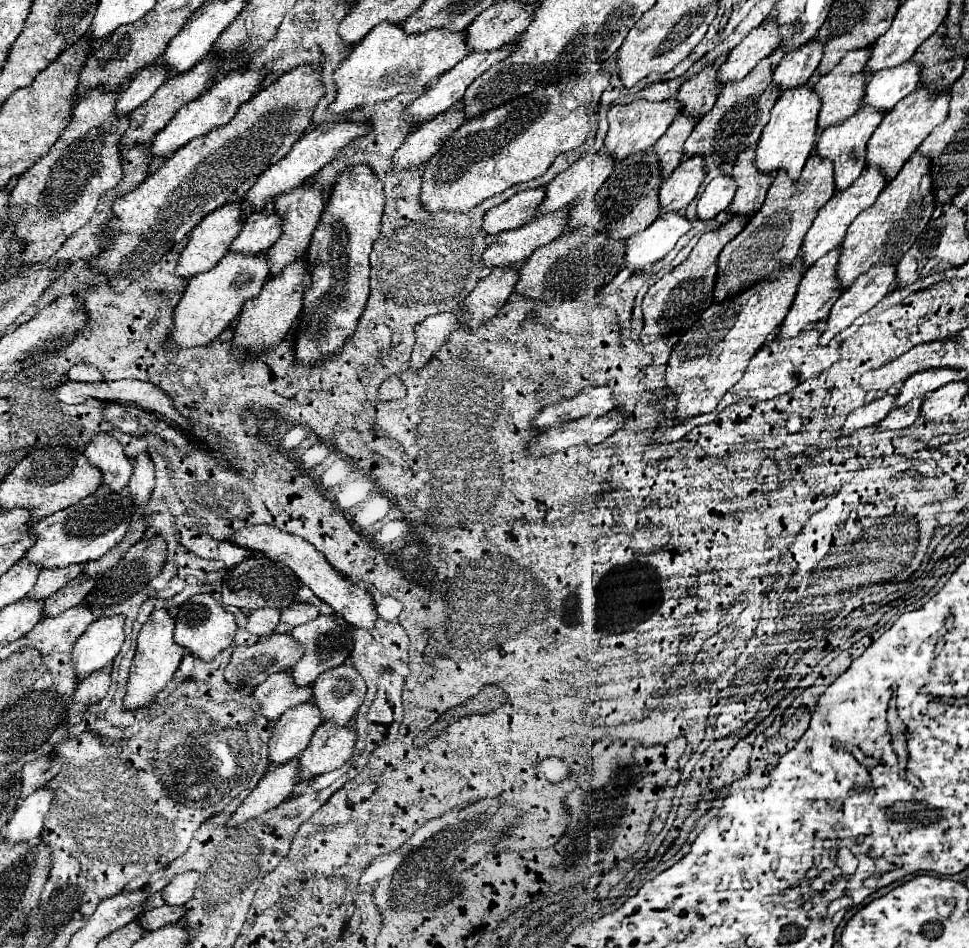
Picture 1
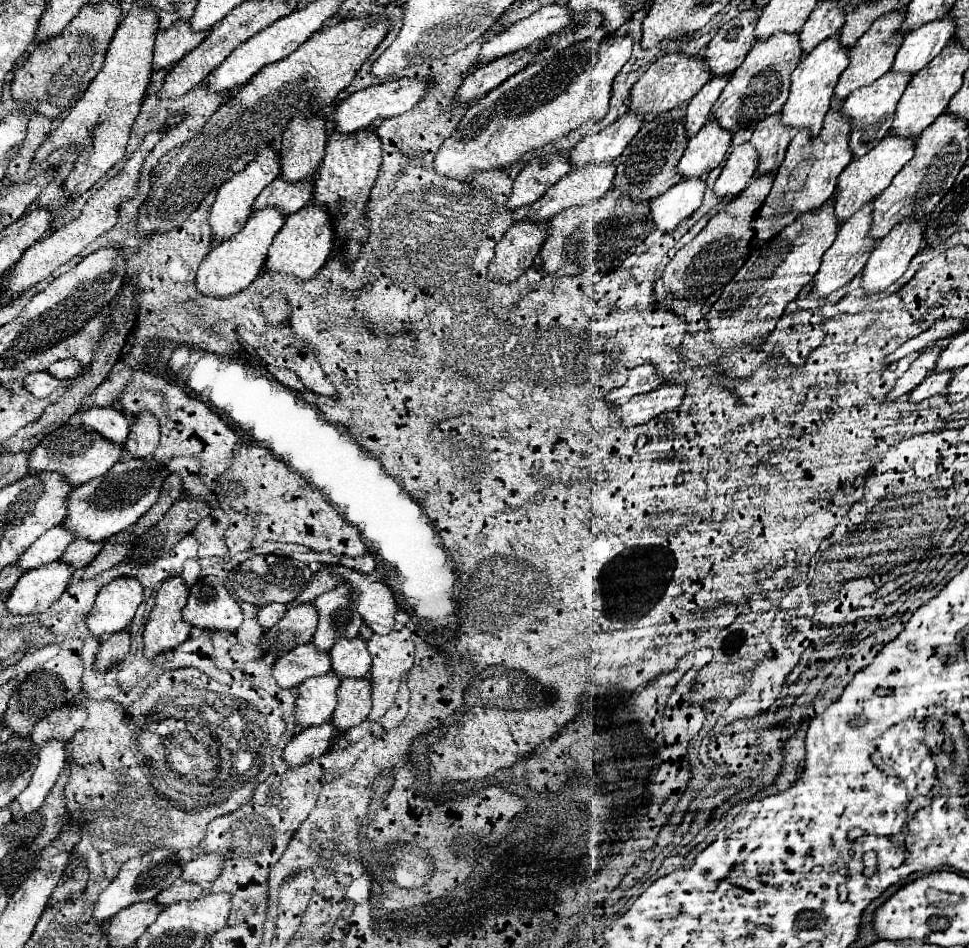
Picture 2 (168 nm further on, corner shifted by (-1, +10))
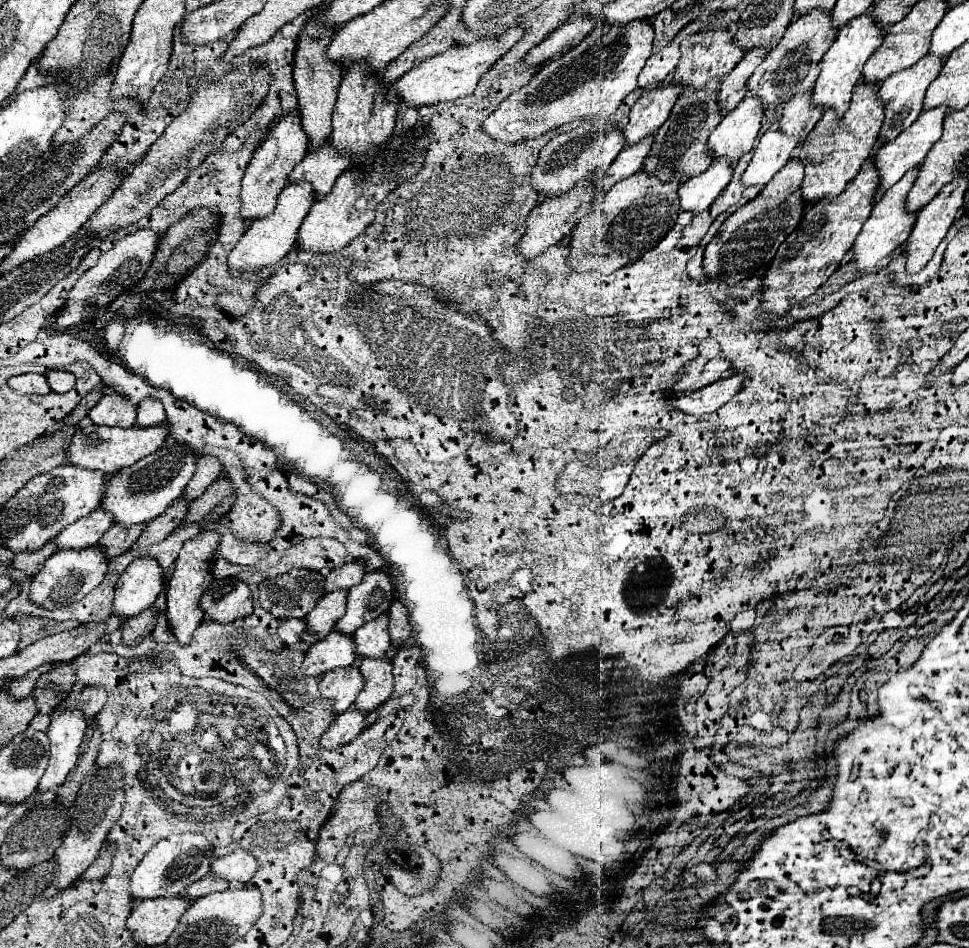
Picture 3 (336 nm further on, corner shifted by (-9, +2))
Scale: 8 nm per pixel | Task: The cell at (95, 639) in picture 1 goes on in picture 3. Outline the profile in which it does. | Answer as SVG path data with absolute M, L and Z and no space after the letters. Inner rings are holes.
M137 557L115 585L115 611L119 617L133 617L151 607L163 591L163 569L151 557Z

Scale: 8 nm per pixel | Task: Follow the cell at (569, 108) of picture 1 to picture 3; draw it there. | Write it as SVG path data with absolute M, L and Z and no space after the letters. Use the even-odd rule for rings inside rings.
M639 19L631 21L631 25L613 25L593 47L589 47L589 39L585 39L563 57L547 63L529 85L509 95L483 121L483 129L497 141L517 143L535 139L577 119L613 115L625 95L637 87L637 77L651 57L653 37L655 31L651 23Z

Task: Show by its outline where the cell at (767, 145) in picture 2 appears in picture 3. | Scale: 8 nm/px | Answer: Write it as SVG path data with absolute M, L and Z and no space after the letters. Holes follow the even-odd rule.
M807 89L807 93L799 93L799 97L791 97L779 121L779 129L787 135L799 137L801 139L799 143L803 143L803 139L809 135L809 131L823 115L823 109L815 109L815 105L811 105L811 93L813 89Z

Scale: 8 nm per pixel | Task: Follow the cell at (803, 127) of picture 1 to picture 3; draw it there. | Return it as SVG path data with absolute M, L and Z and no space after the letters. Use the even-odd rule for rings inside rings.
M859 15L851 21L847 21L847 25L843 25L837 39L825 53L823 61L819 63L821 73L815 83L815 95L813 95L815 105L821 105L825 109L835 109L837 115L843 115L847 111L847 105L851 103L853 87L855 87L857 79L861 77L863 65L873 55L873 51L881 45L885 33L887 31L881 25L877 25L875 17L871 17L871 15Z

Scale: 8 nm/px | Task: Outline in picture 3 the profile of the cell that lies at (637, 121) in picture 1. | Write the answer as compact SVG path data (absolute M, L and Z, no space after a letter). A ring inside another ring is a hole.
M703 29L695 35L689 35L681 43L681 59L675 71L675 81L681 87L695 87L701 89L711 79L723 79L731 73L731 69L743 59L745 51L743 47L735 45L735 37L729 33L729 29Z

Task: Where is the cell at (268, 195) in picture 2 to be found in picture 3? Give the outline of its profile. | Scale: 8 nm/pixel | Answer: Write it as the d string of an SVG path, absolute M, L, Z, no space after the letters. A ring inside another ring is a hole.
M327 141L323 149L315 149L315 153L305 155L305 159L289 175L289 181L309 181L313 185L315 197L321 199L333 189L335 179L347 169L349 163L351 161L347 161L347 157L339 157L339 153L335 153Z

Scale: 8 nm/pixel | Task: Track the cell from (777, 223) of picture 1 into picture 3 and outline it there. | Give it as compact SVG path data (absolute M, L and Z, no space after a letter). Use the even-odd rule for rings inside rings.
M859 79L851 105L843 113L843 117L835 117L835 113L825 113L803 141L799 153L799 159L805 163L805 179L801 191L807 203L827 197L835 199L845 189L845 185L859 173L861 163L871 157L885 117L883 103L877 97L879 85L863 85L863 79Z

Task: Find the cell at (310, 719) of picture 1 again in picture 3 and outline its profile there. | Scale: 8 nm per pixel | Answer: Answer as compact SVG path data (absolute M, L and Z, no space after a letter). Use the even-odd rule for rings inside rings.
M349 665L347 669L333 669L331 673L325 673L319 683L321 695L335 701L333 703L335 713L347 711L361 689L363 689L363 677L357 665Z

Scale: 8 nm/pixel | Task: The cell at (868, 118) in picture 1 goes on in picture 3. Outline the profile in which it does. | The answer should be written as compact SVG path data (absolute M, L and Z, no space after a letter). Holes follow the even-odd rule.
M925 55L925 57L919 59L915 65L907 67L907 69L901 69L901 73L893 73L891 77L887 77L887 81L881 83L881 87L879 87L879 99L883 101L887 115L885 115L885 121L883 121L883 127L881 127L879 141L883 141L883 143L893 141L903 129L907 129L907 127L921 115L927 87L931 85L931 81L937 79L937 75L941 73L945 61L947 61L947 59L939 61L939 57L929 57L929 55Z

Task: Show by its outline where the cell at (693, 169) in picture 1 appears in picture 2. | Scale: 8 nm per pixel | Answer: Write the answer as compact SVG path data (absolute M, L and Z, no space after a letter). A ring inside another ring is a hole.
M707 121L703 129L687 143L685 153L677 165L681 179L705 177L723 159L731 143L731 133L721 129L717 121Z

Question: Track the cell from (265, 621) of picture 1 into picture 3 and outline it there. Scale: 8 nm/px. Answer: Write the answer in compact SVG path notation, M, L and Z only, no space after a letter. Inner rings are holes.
M285 619L281 621L281 627L277 631L277 635L281 637L281 641L285 645L295 645L301 641L301 635L305 633L307 623L303 619Z

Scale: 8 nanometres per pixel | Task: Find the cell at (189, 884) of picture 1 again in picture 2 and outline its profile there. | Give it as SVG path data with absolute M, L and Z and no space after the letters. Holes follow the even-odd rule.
M209 853L209 855L203 855L199 859L193 859L187 865L183 865L181 881L207 885L221 873L221 869L223 869L221 863L223 863L223 859L219 855L215 855L215 853Z

